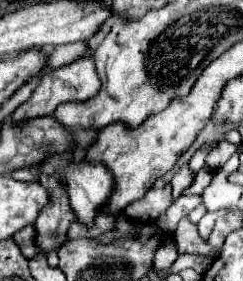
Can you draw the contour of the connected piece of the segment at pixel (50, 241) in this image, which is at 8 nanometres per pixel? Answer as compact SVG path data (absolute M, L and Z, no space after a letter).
M55 187L51 191L49 205L39 213L35 221L37 229L37 245L41 251L47 249L59 249L65 241L69 225L75 221L75 215L69 207L67 193L63 187Z

